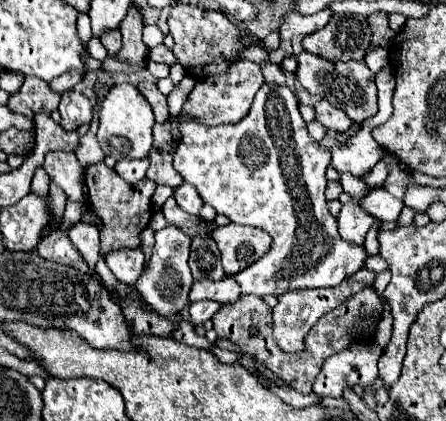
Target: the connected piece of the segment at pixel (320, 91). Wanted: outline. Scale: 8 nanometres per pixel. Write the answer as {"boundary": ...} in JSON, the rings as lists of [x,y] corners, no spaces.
{"boundary":[[[240,33],[240,41],[244,45],[256,45],[256,47],[262,47],[270,61],[272,63],[282,63],[284,57],[294,57],[298,67],[294,71],[294,77],[302,83],[302,87],[310,93],[310,95],[318,95],[320,99],[328,101],[330,105],[334,105],[336,109],[342,109],[354,123],[362,123],[366,121],[368,117],[374,117],[378,113],[378,97],[376,97],[376,83],[374,83],[374,73],[366,67],[364,59],[360,61],[328,61],[328,59],[322,59],[322,57],[316,57],[312,53],[284,53],[282,47],[278,49],[268,49],[264,45],[264,41],[260,37],[254,37],[252,33]]]}

